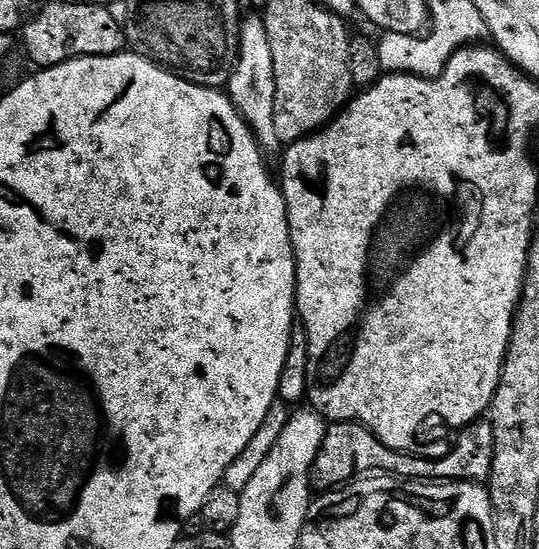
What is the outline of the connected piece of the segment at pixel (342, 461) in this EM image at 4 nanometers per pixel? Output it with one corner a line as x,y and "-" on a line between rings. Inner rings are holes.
488,420
473,422
470,426
461,427
458,438
458,447
455,450
447,449
441,458
433,460
419,456
417,453
401,454
398,450
388,448
366,426
358,422
335,422
329,427
324,436
324,444
320,444
320,452
314,461
314,467
310,470
310,481
313,489
325,492
331,488
341,488
357,479
359,476
393,476
404,478
412,482
480,482
485,483
492,472
492,460
496,452
496,436
492,424

